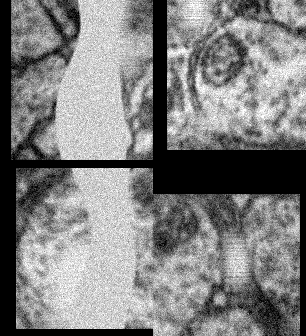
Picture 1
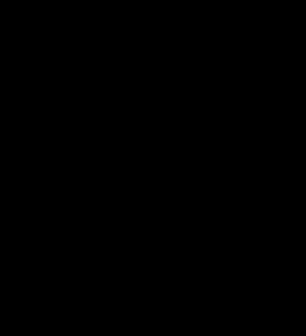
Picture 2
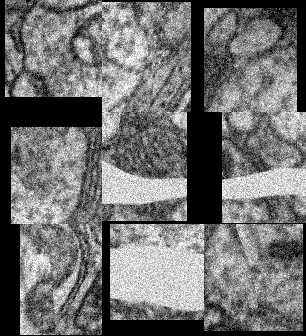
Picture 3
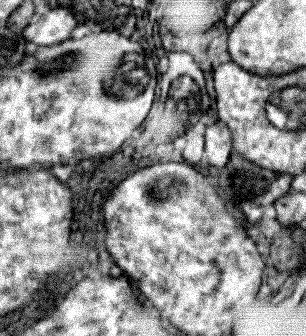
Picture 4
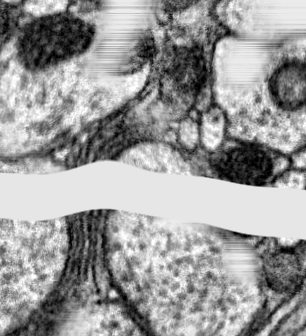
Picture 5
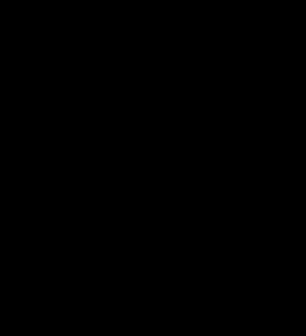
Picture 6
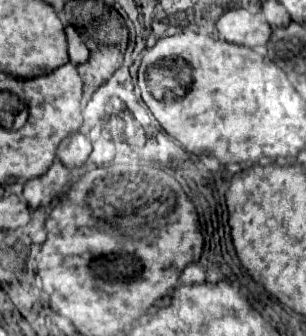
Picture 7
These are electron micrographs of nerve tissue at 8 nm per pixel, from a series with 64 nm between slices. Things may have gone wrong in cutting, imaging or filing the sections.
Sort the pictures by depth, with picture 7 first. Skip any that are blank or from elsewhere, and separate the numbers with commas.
7, 3, 1, 4, 5

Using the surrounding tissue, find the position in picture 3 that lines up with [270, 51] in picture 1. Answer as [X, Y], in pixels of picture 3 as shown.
[271, 80]

